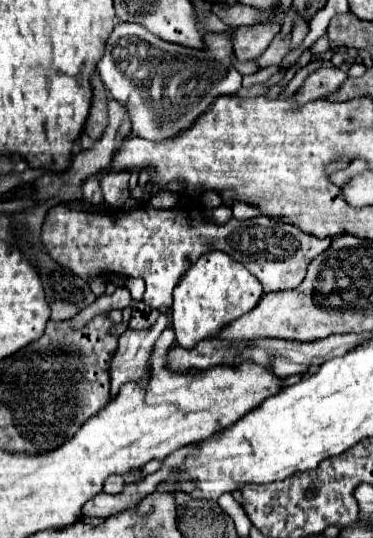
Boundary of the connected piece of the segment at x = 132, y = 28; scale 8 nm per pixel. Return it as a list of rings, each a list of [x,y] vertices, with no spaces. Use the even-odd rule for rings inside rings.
[[[117,23],[105,49],[105,57],[97,63],[97,71],[117,103],[129,107],[133,119],[131,135],[149,141],[165,141],[189,129],[191,123],[207,111],[219,95],[231,95],[241,87],[243,75],[231,61],[231,37],[205,33],[205,49],[189,49],[165,43],[137,23]],[[155,77],[163,77],[163,97],[151,101],[149,89]]]

